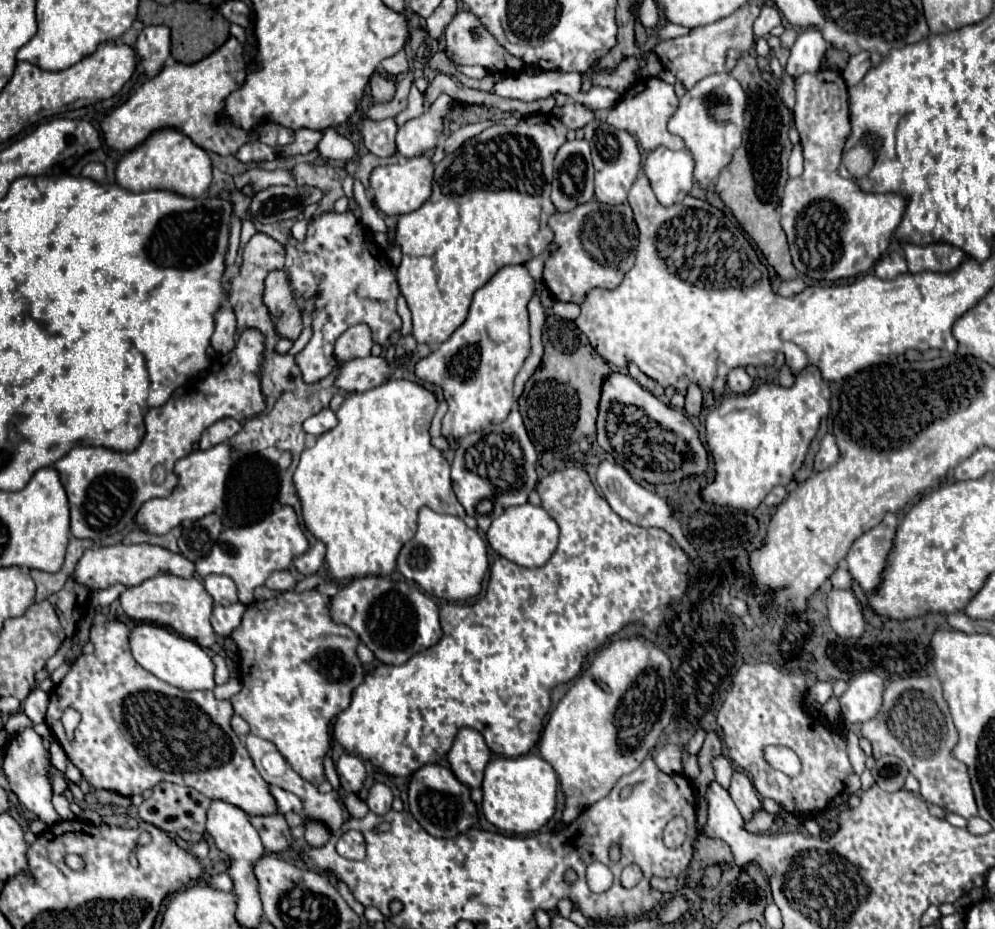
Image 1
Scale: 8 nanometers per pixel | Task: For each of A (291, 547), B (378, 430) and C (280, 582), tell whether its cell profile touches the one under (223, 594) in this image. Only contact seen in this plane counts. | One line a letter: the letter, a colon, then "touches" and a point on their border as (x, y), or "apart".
A: touches (229, 577)
B: apart
C: apart

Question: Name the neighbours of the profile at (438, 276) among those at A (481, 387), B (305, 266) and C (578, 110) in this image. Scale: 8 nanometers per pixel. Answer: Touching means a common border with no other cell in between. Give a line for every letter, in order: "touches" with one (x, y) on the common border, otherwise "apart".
A: touches (472, 299)
B: touches (397, 282)
C: touches (561, 121)

